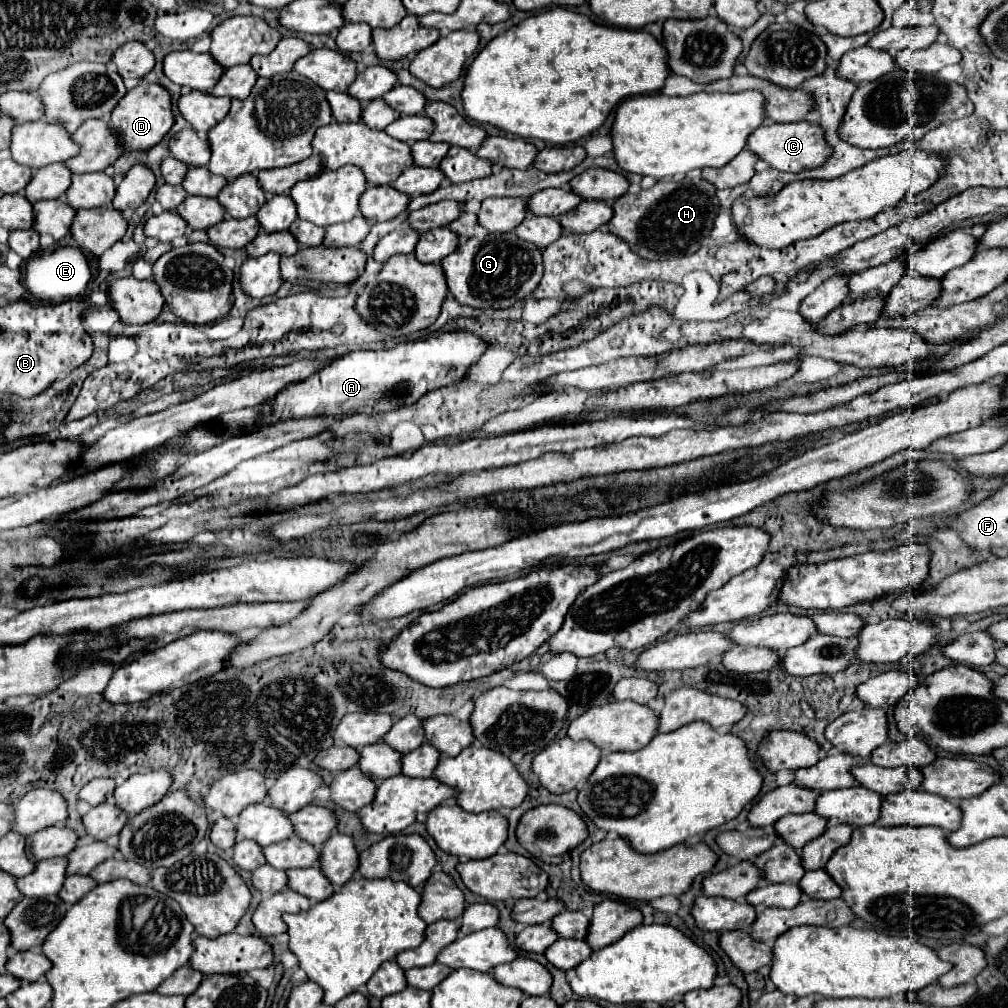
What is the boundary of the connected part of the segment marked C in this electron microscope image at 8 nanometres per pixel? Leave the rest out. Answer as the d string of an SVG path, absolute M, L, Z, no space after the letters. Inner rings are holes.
M795 121L795 123L773 123L773 125L761 125L753 135L749 135L747 147L769 167L777 171L791 171L799 173L805 169L815 169L825 163L831 149L823 139L823 129L817 123L807 121Z

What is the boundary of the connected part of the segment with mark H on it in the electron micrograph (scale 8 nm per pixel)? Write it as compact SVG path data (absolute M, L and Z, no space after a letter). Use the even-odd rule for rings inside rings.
M681 179L681 181L657 181L651 189L641 189L637 193L625 193L617 197L611 205L613 217L609 221L609 233L625 239L631 251L641 255L643 259L675 259L687 253L695 253L701 247L701 241L707 239L713 219L719 209L719 201L715 197L715 187L705 179Z

